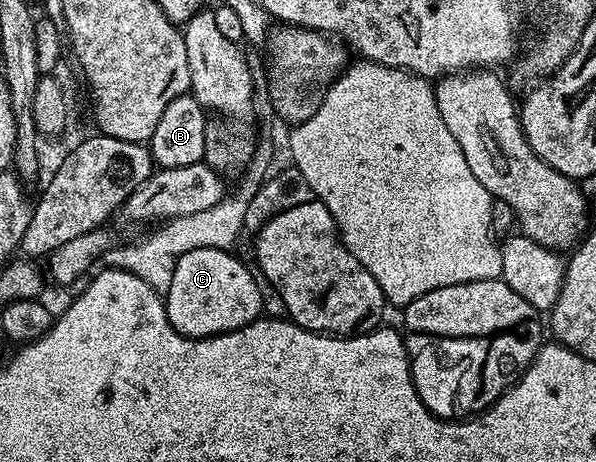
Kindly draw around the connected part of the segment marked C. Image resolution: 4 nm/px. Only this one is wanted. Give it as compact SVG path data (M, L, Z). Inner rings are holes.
M193 248L193 252L185 252L185 256L177 260L177 268L173 268L173 284L169 284L165 292L169 324L173 324L177 332L187 338L211 338L214 334L228 334L248 326L264 313L263 294L259 291L260 279L253 270L251 275L250 268L233 255L231 250Z

